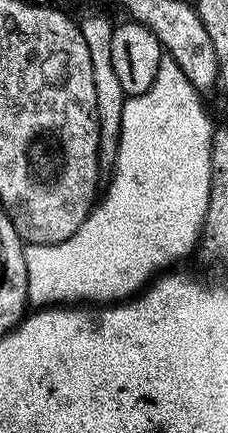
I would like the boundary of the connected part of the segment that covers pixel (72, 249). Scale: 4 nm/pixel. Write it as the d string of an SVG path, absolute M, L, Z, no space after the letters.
M164 56L160 60L160 68L156 72L156 80L152 88L143 94L131 94L124 104L124 116L122 117L122 128L120 132L120 148L112 167L114 179L110 182L110 187L105 187L104 197L91 210L90 215L76 228L72 236L63 242L54 242L50 246L44 244L29 244L24 252L24 264L28 268L28 296L27 303L34 308L49 308L59 304L113 304L128 298L133 298L153 279L163 272L169 271L173 262L178 262L181 258L186 258L190 253L195 253L200 242L202 225L204 224L204 212L208 212L208 184L210 183L210 135L212 125L210 118L206 115L206 106L202 103L203 95L180 72L180 64L172 60L169 56Z

